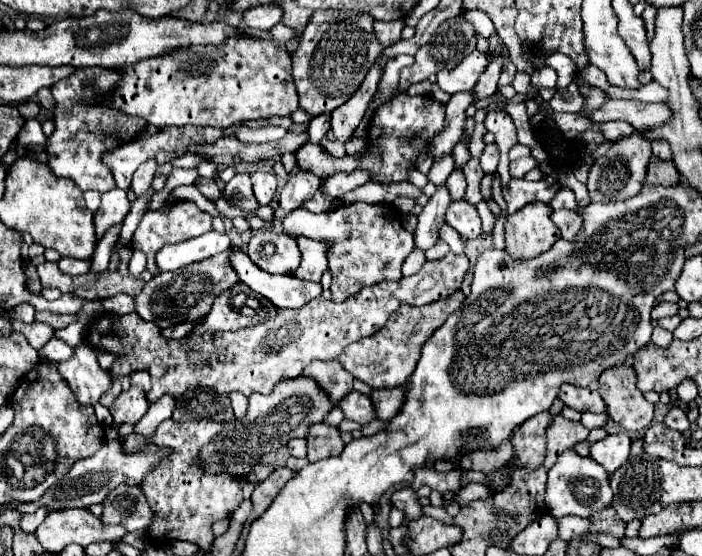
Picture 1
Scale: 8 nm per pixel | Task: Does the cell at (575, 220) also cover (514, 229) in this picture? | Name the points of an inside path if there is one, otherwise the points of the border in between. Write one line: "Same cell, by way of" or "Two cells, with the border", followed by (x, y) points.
Two cells, with the border (552, 210), (550, 218), (551, 221), (553, 221), (553, 223), (559, 228), (561, 238)

